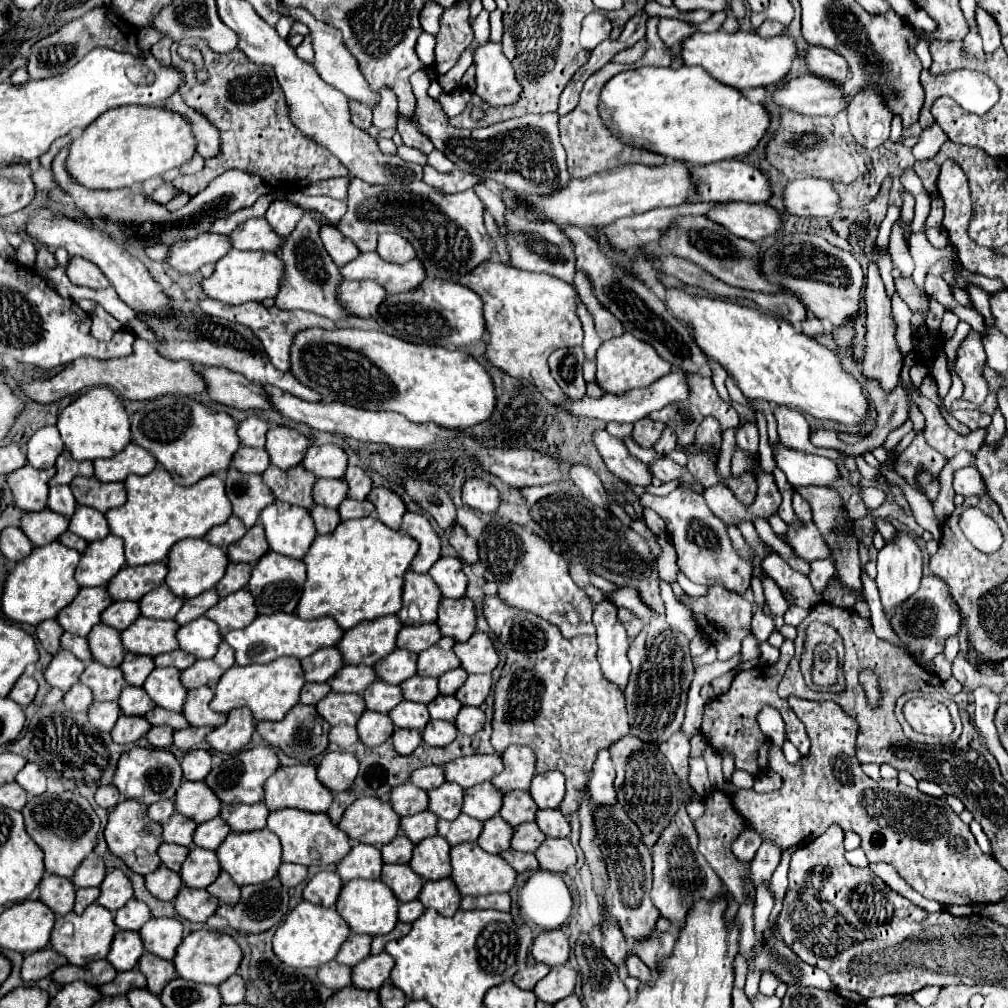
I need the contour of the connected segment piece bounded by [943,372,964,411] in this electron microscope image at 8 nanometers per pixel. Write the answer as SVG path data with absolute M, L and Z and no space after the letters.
M951 372L951 377L952 384L950 390L943 400L947 411L952 410L951 405L953 401L962 396L964 388L961 379L955 373Z

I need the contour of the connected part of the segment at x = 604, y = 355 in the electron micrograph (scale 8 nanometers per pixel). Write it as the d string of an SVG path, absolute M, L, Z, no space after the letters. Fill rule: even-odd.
M625 332L619 338L611 338L603 342L597 350L597 384L611 394L621 394L631 388L645 388L669 372L671 372L671 364L661 356L657 356L657 352L649 348L649 344L637 340L629 332Z

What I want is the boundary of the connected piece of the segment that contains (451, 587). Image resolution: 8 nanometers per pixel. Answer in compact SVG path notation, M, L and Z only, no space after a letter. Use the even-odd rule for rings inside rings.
M439 558L431 570L429 576L439 586L443 598L461 598L467 588L467 578L463 574L463 564L459 558Z

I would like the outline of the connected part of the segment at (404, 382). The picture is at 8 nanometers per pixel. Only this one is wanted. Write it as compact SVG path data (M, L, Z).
M309 328L309 332L299 332L291 346L291 374L301 384L319 392L325 400L337 400L365 410L391 410L413 422L435 422L445 428L471 428L473 424L481 424L481 420L489 420L489 414L493 414L497 406L491 376L471 354L411 344L381 330Z

